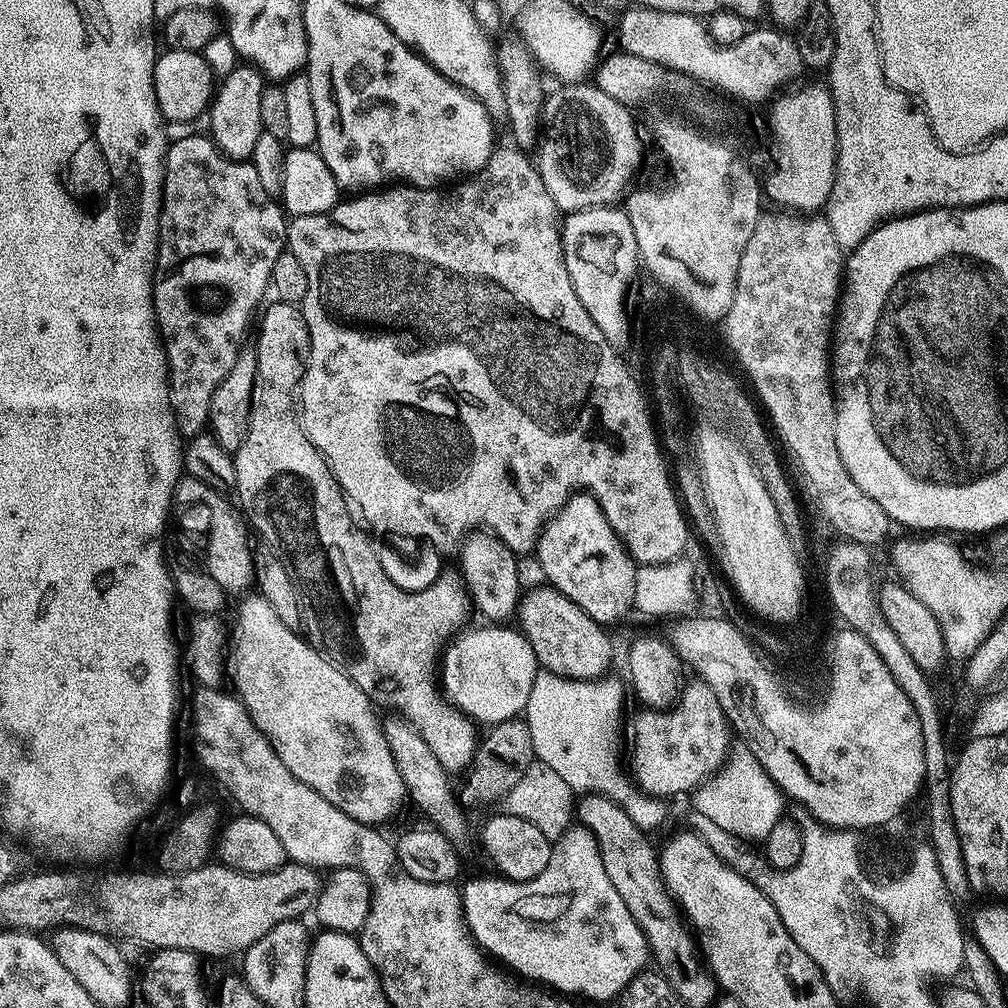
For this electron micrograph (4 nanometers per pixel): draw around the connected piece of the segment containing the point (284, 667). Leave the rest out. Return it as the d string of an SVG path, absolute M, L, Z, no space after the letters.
M259 594L252 595L244 598L249 598L249 600L241 599L239 601L241 604L240 613L236 616L236 629L233 627L230 632L230 651L226 656L226 668L230 673L230 684L232 680L233 686L231 685L231 687L234 689L235 695L239 696L240 701L244 703L254 726L258 726L258 730L262 730L262 734L270 742L270 746L274 746L278 758L282 758L286 770L290 770L290 774L294 774L294 778L306 782L306 786L310 786L310 790L318 790L318 794L322 794L322 798L326 798L326 802L338 806L338 810L350 814L350 818L363 824L384 826L384 823L394 819L399 814L400 807L406 804L408 791L402 782L402 774L398 774L398 766L394 766L394 754L390 754L390 746L384 737L381 717L376 717L377 709L368 696L362 694L362 690L358 690L358 686L354 686L354 682L350 682L350 678L346 678L346 674L342 674L342 670L335 668L321 652L315 652L303 635L288 628L282 622L282 618L278 618L278 614L274 614L270 602L266 602Z

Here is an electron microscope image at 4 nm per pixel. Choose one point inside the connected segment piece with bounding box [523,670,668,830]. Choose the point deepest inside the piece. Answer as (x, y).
(574, 725)

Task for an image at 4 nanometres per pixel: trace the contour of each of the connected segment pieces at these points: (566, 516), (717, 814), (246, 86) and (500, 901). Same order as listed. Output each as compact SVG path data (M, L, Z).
M572 494L568 497L555 515L540 529L534 556L540 559L540 568L548 579L545 581L562 594L566 594L570 602L582 606L582 610L586 610L586 614L590 614L590 618L594 618L600 624L611 626L615 620L622 619L628 611L633 611L636 603L634 582L638 565L610 526L600 503L592 495Z
M751 758L743 759L732 760L729 764L727 761L708 781L695 789L692 794L692 798L694 798L692 806L695 811L706 814L706 818L710 818L710 822L722 826L722 830L726 830L726 834L734 834L739 840L745 842L763 842L766 834L770 834L774 822L778 822L785 815L786 797L766 774L766 770L762 770L759 762Z
M237 66L227 73L225 80L219 81L206 113L212 127L210 138L217 148L232 160L247 161L258 143L262 126L262 90L266 80L251 66Z
M572 826L553 843L550 854L550 862L546 862L546 870L538 874L538 878L529 880L506 880L497 878L495 875L488 876L485 880L472 880L465 888L462 888L462 899L464 902L464 921L472 932L472 937L477 944L484 949L489 957L495 958L505 969L511 970L517 977L528 982L535 982L540 986L547 986L560 994L567 994L569 997L586 996L590 1000L612 1000L621 995L628 983L639 974L645 971L644 956L649 955L648 943L630 910L626 910L626 902L614 890L610 878L606 874L606 866L602 866L602 856L598 851L598 842L591 831L583 826Z

